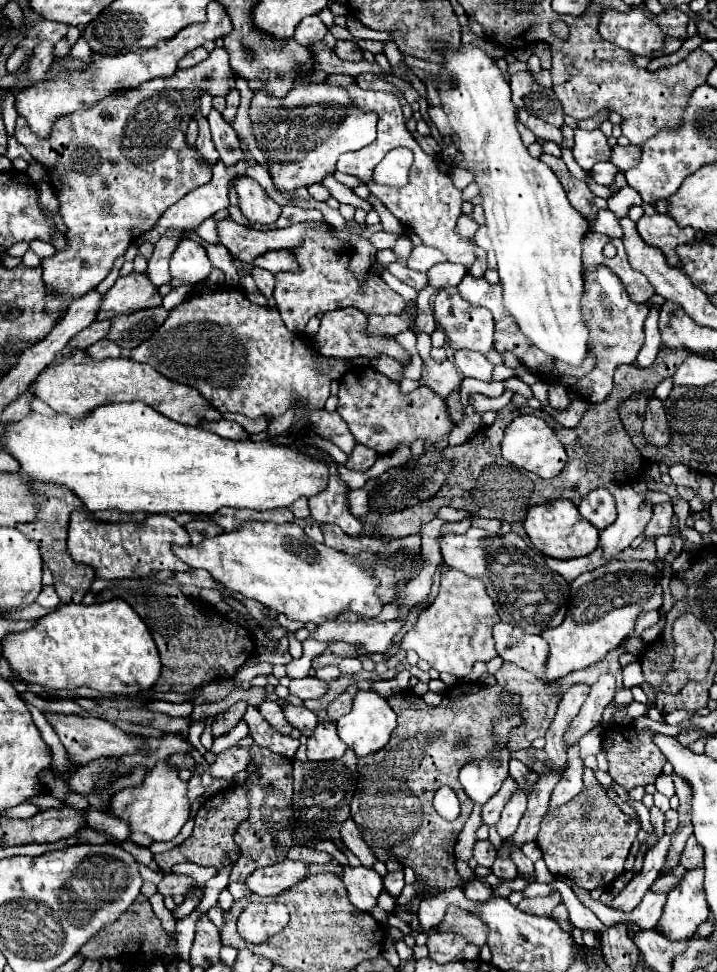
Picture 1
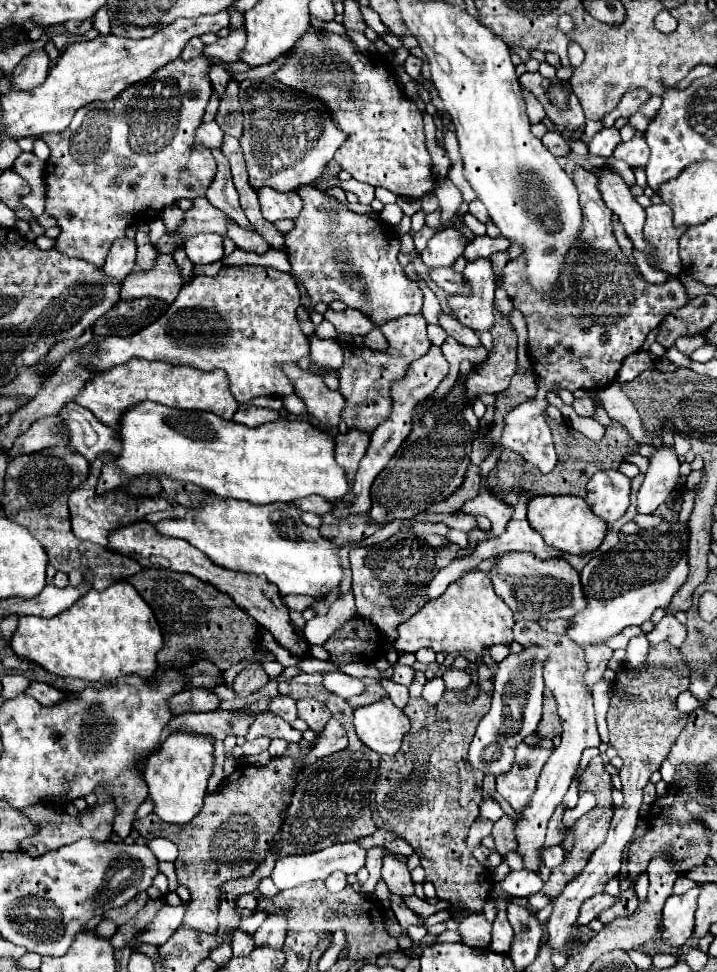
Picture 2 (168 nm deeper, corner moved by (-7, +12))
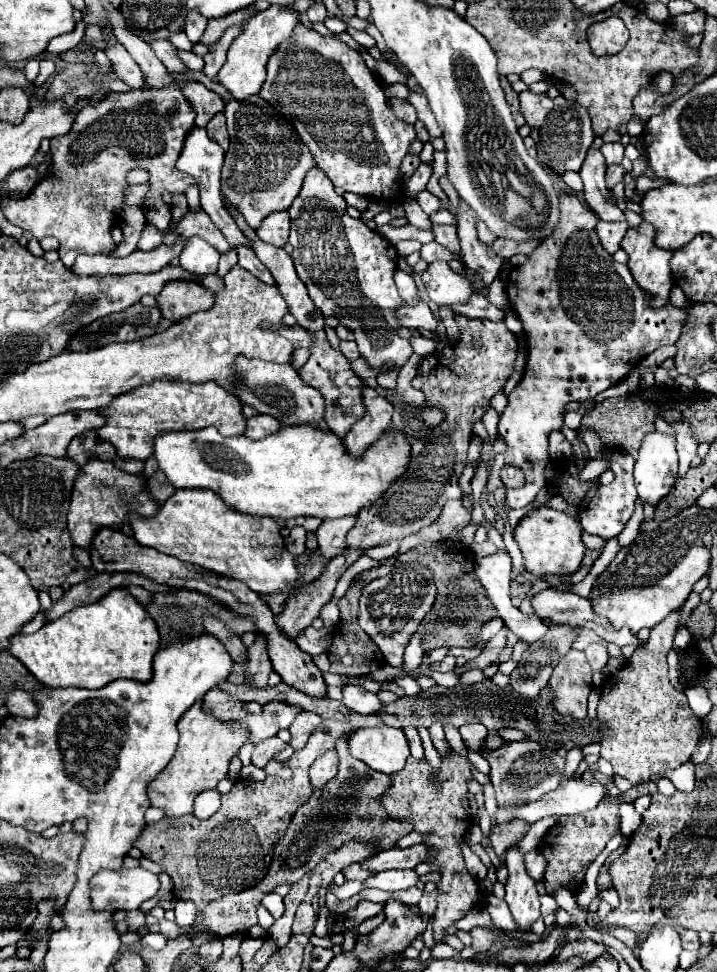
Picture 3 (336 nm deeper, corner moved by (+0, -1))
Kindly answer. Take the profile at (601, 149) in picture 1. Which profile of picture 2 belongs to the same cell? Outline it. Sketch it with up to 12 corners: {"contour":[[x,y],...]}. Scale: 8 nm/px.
{"contour":[[616,127],[594,135],[588,149],[592,155],[610,157],[620,143]]}

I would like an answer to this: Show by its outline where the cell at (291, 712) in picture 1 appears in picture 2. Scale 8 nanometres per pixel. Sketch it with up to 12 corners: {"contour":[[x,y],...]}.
{"contour":[[300,699],[298,717],[320,733],[330,709],[318,699]]}

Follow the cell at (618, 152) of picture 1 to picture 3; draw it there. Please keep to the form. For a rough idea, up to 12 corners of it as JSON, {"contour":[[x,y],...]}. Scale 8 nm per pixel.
{"contour":[[621,164],[607,166],[607,184],[613,188],[623,182],[625,168]]}

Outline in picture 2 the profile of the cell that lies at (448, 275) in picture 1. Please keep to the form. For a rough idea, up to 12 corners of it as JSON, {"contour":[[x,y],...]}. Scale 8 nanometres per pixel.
{"contour":[[502,235],[474,237],[464,251],[468,261],[506,251],[512,243]]}

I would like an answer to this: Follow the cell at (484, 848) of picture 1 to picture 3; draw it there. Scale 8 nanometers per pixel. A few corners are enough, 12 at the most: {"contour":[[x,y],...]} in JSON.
{"contour":[[523,820],[497,824],[491,844],[503,856],[517,836],[525,836]]}

